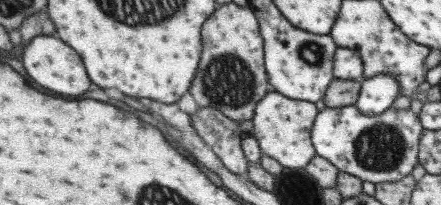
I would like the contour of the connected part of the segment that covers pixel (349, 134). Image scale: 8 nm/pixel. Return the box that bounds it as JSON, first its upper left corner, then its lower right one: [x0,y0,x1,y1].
[310,105,423,182]

